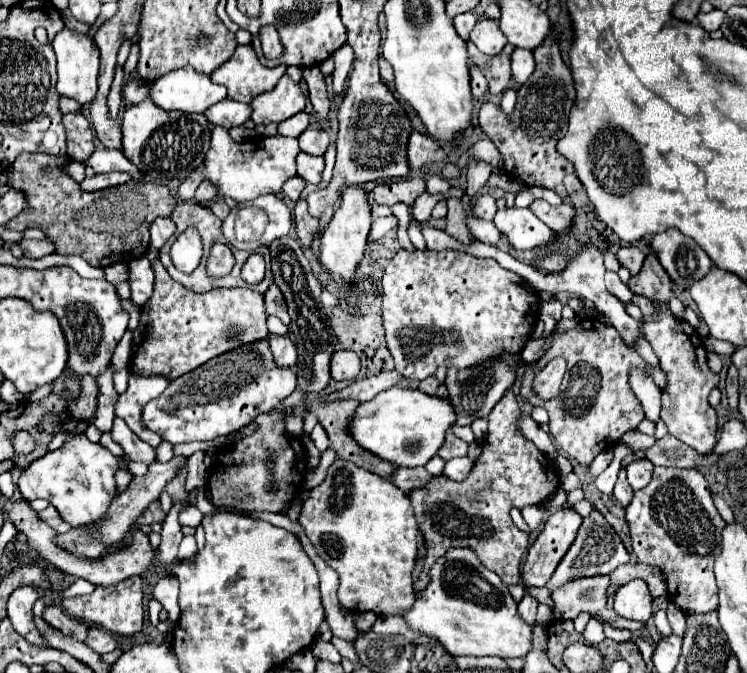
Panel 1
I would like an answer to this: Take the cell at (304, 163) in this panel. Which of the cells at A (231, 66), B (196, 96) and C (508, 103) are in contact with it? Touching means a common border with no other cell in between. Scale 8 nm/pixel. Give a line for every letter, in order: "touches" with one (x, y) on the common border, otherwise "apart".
A: apart
B: apart
C: apart

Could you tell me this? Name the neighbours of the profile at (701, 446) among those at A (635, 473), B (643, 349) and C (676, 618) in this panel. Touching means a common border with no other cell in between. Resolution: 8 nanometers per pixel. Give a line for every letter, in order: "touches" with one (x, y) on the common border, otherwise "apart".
A: apart
B: touches (653, 350)
C: apart

